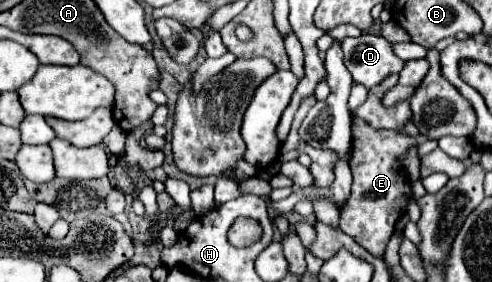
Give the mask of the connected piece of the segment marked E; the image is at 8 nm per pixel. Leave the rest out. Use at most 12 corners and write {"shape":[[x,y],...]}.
{"shape":[[354,112],[350,198],[338,228],[382,258],[412,200],[402,168],[418,140],[376,130]]}

